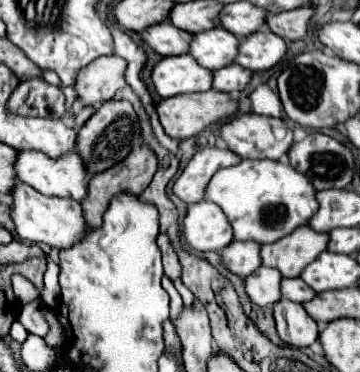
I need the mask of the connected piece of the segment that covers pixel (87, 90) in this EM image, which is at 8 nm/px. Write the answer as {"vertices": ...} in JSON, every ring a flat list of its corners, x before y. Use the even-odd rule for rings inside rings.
{"vertices":[[114,55,98,57,86,65,76,79,76,95,86,107,98,107,112,101,120,89,126,87,124,81,126,61]]}

